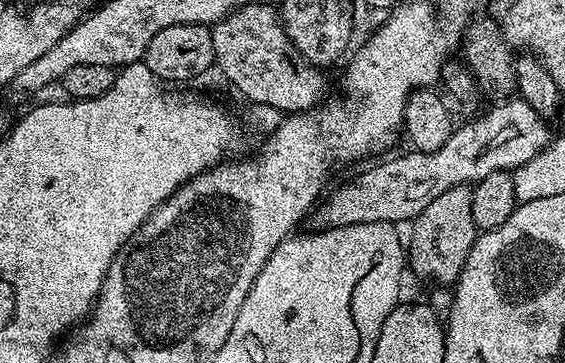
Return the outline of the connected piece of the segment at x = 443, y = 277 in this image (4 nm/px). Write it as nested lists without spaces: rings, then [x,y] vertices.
[[[469,187],[453,188],[440,194],[436,202],[432,202],[412,222],[414,228],[408,240],[408,268],[422,280],[431,280],[434,286],[453,286],[464,270],[464,262],[468,262],[468,254],[472,250],[480,230],[472,218],[472,191]]]

